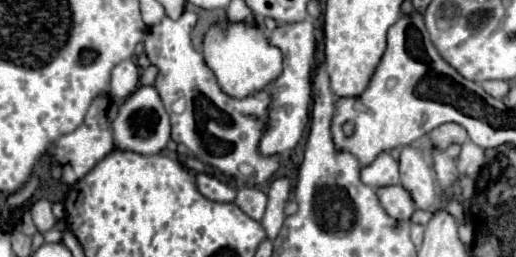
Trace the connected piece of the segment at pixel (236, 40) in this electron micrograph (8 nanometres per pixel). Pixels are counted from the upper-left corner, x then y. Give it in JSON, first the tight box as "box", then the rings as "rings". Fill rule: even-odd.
{"box":[203,19,283,99],"rings":[[[225,19],[223,25],[211,25],[203,41],[203,59],[205,65],[215,73],[223,93],[237,99],[265,89],[271,85],[271,81],[279,79],[283,71],[283,53],[269,43],[267,33],[257,19],[251,23],[231,23]]]}

